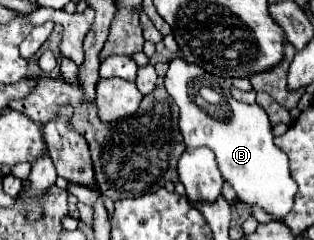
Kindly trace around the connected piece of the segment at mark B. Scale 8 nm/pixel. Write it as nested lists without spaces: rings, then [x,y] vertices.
[[[180,58],[170,62],[166,74],[166,90],[180,108],[180,130],[186,148],[208,146],[216,154],[222,178],[234,188],[238,200],[262,208],[268,214],[276,210],[276,218],[284,218],[292,210],[296,182],[288,170],[288,156],[274,146],[274,134],[266,112],[258,104],[242,104],[230,96],[224,78],[204,72],[200,66],[186,64]]]

